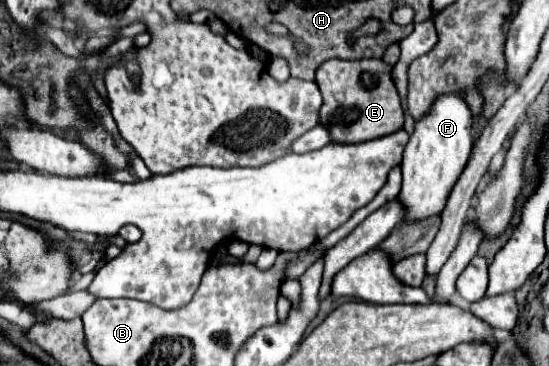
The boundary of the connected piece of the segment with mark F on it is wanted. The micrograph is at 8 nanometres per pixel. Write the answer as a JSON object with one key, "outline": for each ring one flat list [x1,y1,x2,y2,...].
{"outline":[[443,94,435,100,429,114,415,122,415,132,403,154,403,188,397,196,399,204,405,208,405,220,419,222,431,216,439,216,447,204,447,198,459,180,467,158,471,154,471,110,463,96]]}

